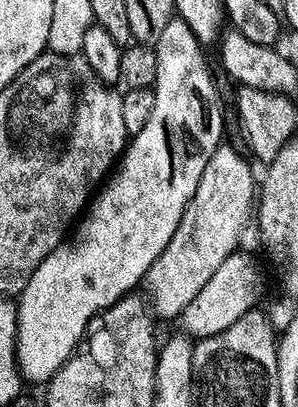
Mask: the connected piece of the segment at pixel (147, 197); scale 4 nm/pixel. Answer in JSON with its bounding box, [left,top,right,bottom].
[16,18,222,385]

